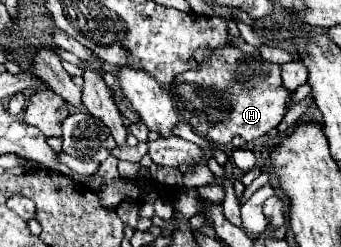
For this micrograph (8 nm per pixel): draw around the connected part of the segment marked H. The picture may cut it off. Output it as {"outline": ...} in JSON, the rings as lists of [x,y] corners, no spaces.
{"outline":[[[232,44],[214,50],[196,50],[192,58],[198,62],[198,68],[178,74],[170,84],[170,96],[174,98],[174,108],[180,118],[188,122],[198,136],[214,144],[228,144],[234,136],[242,136],[246,142],[252,142],[282,122],[294,92],[284,88],[280,64],[270,64],[264,58],[256,60],[252,54],[246,54]]]}

